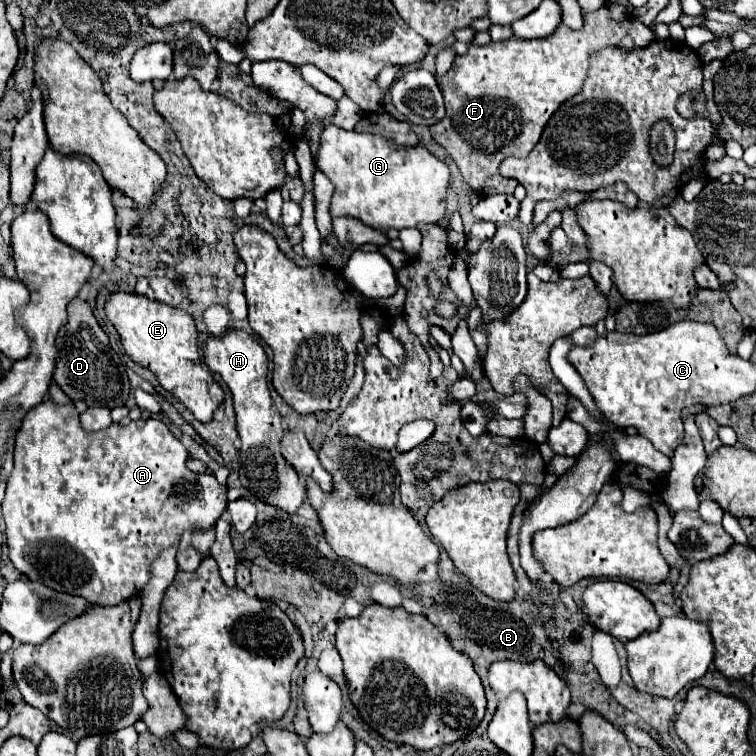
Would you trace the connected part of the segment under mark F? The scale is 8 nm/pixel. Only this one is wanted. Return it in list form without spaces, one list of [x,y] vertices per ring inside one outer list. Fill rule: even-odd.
[[[602,6],[584,16],[582,30],[560,24],[548,38],[510,38],[486,46],[468,44],[468,52],[456,56],[452,68],[440,76],[446,116],[430,128],[434,142],[444,146],[478,196],[512,194],[518,182],[498,172],[500,162],[508,156],[528,156],[556,108],[580,92],[590,54],[598,48],[618,46],[624,36],[632,36],[636,48],[648,46],[654,40],[654,32],[636,18],[616,24],[610,20],[610,10]]]

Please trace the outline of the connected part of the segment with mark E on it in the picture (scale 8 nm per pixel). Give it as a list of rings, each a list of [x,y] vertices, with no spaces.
[[[112,292],[104,312],[118,330],[126,356],[154,372],[160,386],[190,408],[200,422],[210,422],[214,410],[224,402],[224,392],[214,380],[212,372],[200,360],[198,332],[192,316],[186,310],[128,292]]]

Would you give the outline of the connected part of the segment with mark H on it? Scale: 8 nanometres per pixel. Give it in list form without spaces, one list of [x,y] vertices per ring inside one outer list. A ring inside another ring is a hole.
[[[226,330],[222,336],[210,336],[204,342],[204,364],[222,376],[232,392],[236,430],[242,440],[240,448],[240,482],[258,500],[278,506],[290,514],[306,498],[306,488],[300,482],[298,472],[280,454],[280,440],[284,436],[282,418],[270,398],[268,390],[268,356],[264,348],[244,330]]]

